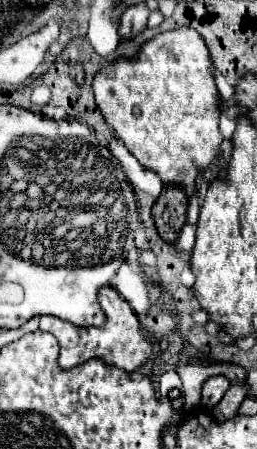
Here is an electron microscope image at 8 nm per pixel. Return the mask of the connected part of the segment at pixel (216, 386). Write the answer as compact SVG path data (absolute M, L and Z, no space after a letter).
M216 375L216 377L210 377L204 387L202 387L202 407L206 409L212 409L222 397L224 393L228 391L230 387L230 381L224 377L224 375Z

